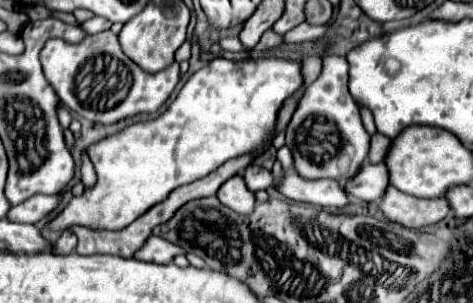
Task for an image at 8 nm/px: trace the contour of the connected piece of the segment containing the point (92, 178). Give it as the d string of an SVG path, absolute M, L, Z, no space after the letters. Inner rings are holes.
M86 153L82 156L81 181L86 188L92 187L97 180L94 166Z

